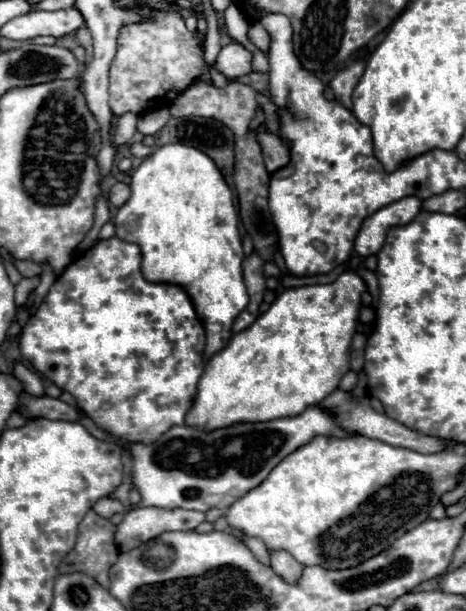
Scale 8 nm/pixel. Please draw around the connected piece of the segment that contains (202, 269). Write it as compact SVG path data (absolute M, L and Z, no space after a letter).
M167 144L157 148L143 164L131 174L131 198L119 208L113 218L117 228L117 238L125 242L133 242L141 248L141 272L149 282L165 282L183 286L189 294L199 320L207 332L205 360L209 360L215 352L227 346L231 334L233 320L247 308L249 296L243 282L243 248L237 230L237 214L233 208L233 194L225 184L221 172L215 162L207 158L201 150L191 146Z

